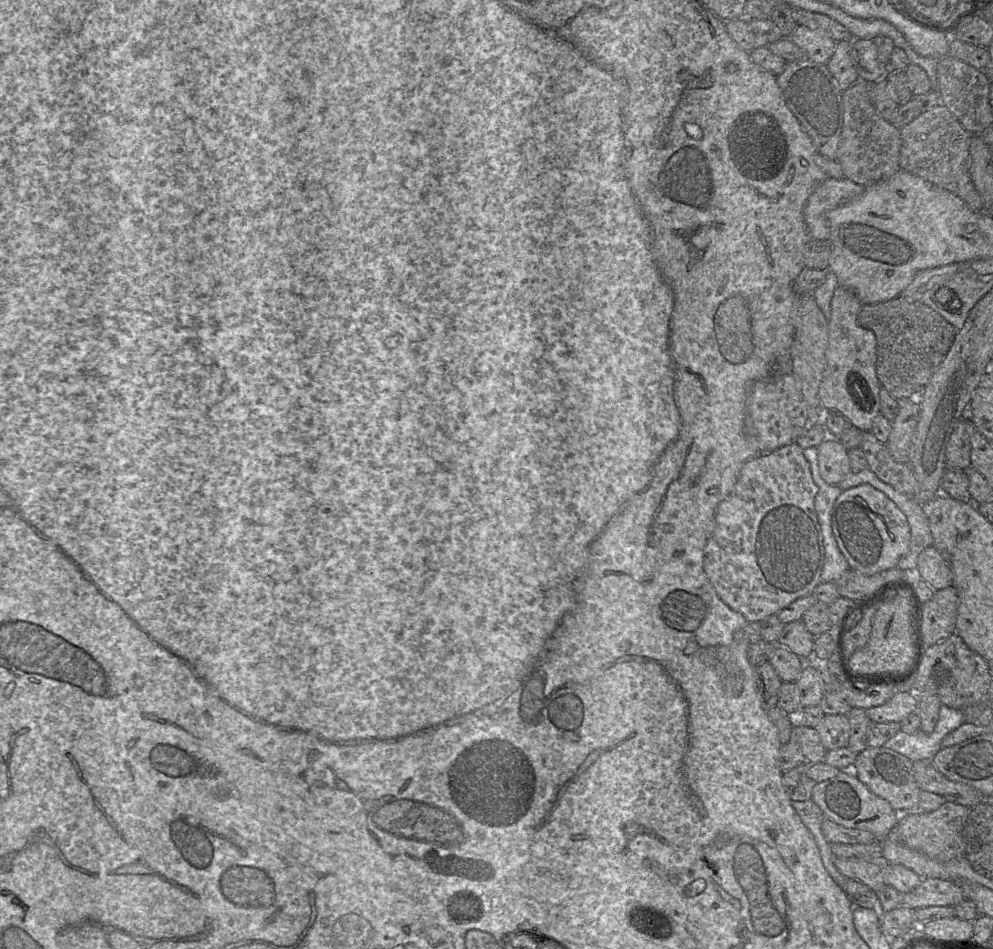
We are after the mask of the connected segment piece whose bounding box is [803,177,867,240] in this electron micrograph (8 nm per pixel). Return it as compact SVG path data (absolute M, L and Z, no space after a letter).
M828 177L819 184L808 198L803 210L810 239L828 240L828 212L857 198L863 194L866 187L847 178Z

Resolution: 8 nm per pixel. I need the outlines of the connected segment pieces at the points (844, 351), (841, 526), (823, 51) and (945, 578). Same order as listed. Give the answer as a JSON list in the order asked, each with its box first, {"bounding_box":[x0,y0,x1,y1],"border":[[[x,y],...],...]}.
[{"bounding_box":[819,286,880,431],"border":[[[838,286],[831,300],[828,320],[826,367],[819,387],[819,398],[825,411],[839,411],[849,423],[861,431],[871,431],[875,417],[880,414],[880,387],[876,375],[876,337],[858,324],[857,316],[863,303],[849,288]]]},{"bounding_box":[831,484,910,575],"border":[[[869,484],[842,491],[833,505],[831,526],[849,568],[860,573],[873,575],[894,568],[908,552],[910,527],[906,516],[890,498]]]},{"bounding_box":[790,25,837,64],"border":[[[798,25],[790,39],[805,52],[807,59],[819,64],[827,64],[837,43],[824,31],[814,31],[804,25]]]},{"bounding_box":[914,545,952,590],"border":[[[933,545],[926,547],[919,554],[914,578],[924,580],[934,590],[952,585],[951,570],[942,554]]]}]

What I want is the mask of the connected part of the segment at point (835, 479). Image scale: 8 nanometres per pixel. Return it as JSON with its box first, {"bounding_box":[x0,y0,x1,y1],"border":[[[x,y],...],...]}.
{"bounding_box":[817,439,851,485],"border":[[[838,439],[823,441],[817,450],[822,479],[829,485],[838,485],[851,472],[848,450]]]}

